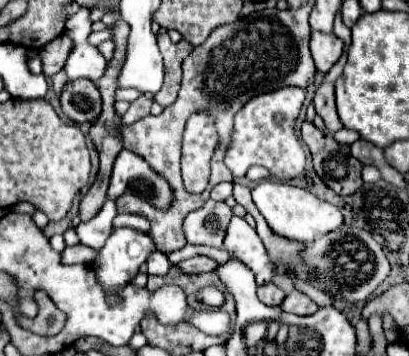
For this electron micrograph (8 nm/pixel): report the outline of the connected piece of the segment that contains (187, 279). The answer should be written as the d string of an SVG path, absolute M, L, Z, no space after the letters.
M171 266L169 274L165 274L165 276L149 276L147 288L151 290L151 288L159 288L159 286L163 286L163 284L177 284L177 286L181 286L181 288L185 290L185 294L187 294L189 304L195 304L195 308L201 306L201 302L197 300L197 292L199 292L201 288L215 286L215 288L219 288L221 292L225 292L225 306L223 306L223 308L233 314L233 298L231 298L231 294L225 290L225 286L219 282L219 278L217 278L215 272L207 272L207 274L181 274L181 272L177 272L175 266Z

